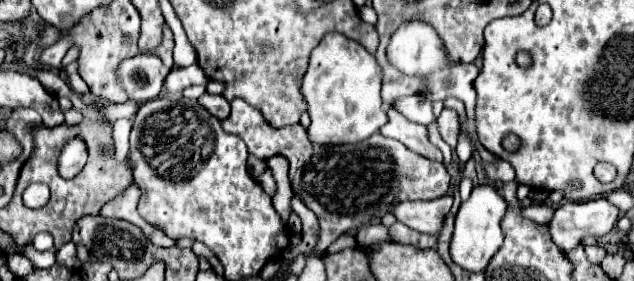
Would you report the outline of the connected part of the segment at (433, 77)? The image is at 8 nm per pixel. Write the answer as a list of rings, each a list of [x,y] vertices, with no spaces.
[[[412,20],[408,24],[402,24],[394,36],[390,38],[388,44],[388,60],[392,66],[396,66],[400,72],[404,74],[412,74],[412,76],[424,76],[426,78],[426,90],[424,96],[428,100],[446,100],[450,96],[456,96],[460,100],[464,100],[466,104],[466,112],[470,118],[470,126],[474,130],[474,104],[476,104],[476,90],[474,90],[474,80],[480,72],[480,68],[476,64],[450,64],[446,60],[444,48],[442,48],[442,40],[436,36],[434,28],[428,26],[422,20]]]

